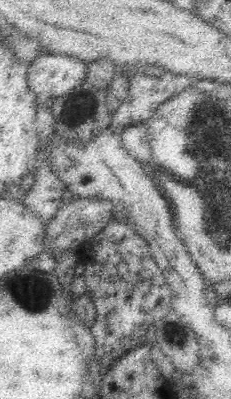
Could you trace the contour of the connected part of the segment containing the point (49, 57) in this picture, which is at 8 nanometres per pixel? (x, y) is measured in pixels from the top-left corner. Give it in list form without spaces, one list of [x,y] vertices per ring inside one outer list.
[[[43,51],[27,67],[28,86],[43,100],[53,100],[86,80],[87,66],[79,58]]]

